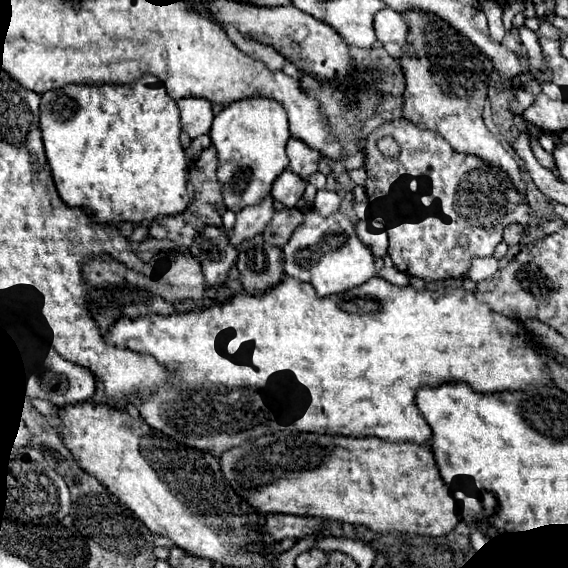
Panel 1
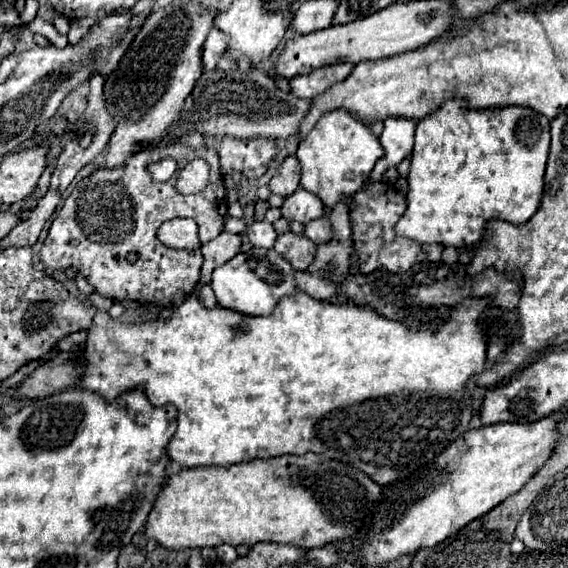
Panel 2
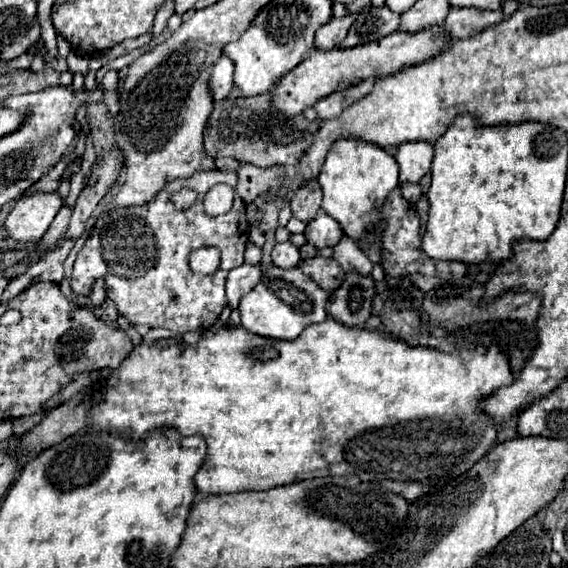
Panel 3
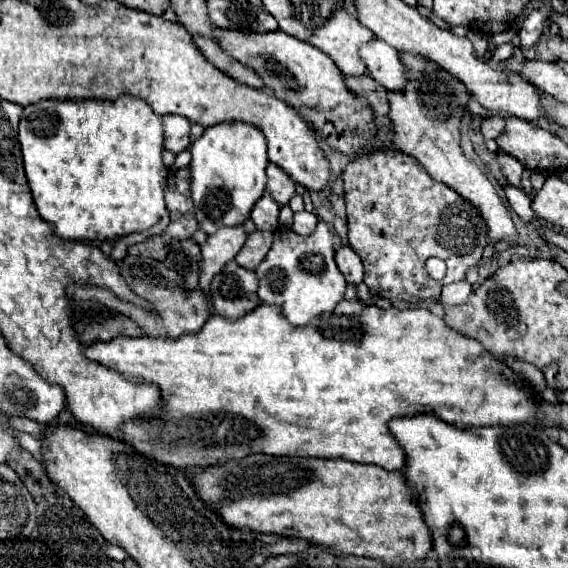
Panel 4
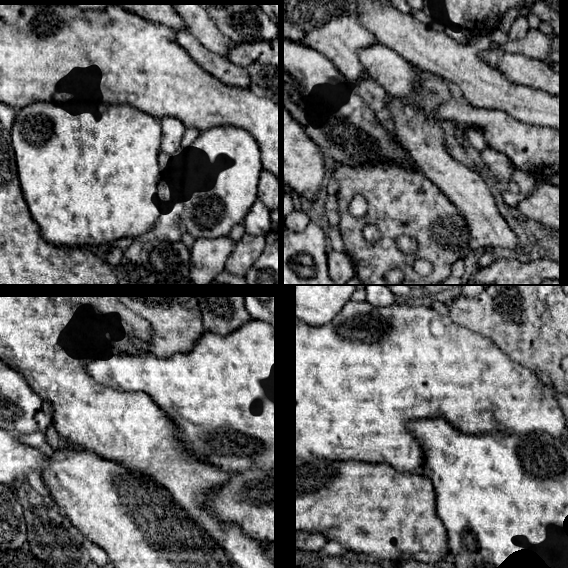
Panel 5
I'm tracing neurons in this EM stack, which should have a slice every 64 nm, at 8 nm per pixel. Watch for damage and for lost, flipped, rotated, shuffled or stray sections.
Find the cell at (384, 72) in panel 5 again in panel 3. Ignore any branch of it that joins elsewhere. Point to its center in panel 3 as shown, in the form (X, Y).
(221, 77)

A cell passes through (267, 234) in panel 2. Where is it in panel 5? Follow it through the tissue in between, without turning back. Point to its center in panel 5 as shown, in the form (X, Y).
(297, 221)

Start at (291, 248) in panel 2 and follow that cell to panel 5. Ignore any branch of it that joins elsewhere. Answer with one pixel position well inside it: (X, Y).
(248, 251)

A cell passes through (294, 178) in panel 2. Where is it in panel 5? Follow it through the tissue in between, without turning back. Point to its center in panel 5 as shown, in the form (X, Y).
(273, 193)

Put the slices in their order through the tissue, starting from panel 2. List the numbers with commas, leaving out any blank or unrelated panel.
2, 3, 1, 4, 5

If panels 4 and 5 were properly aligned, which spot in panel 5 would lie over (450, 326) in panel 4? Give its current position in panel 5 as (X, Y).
(462, 327)

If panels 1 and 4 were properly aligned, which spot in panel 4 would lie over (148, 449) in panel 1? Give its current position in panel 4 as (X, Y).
(117, 466)

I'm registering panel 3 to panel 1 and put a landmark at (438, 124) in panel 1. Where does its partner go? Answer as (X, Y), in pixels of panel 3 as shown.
(170, 175)

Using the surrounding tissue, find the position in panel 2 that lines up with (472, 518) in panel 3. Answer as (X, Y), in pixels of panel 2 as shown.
(438, 502)

